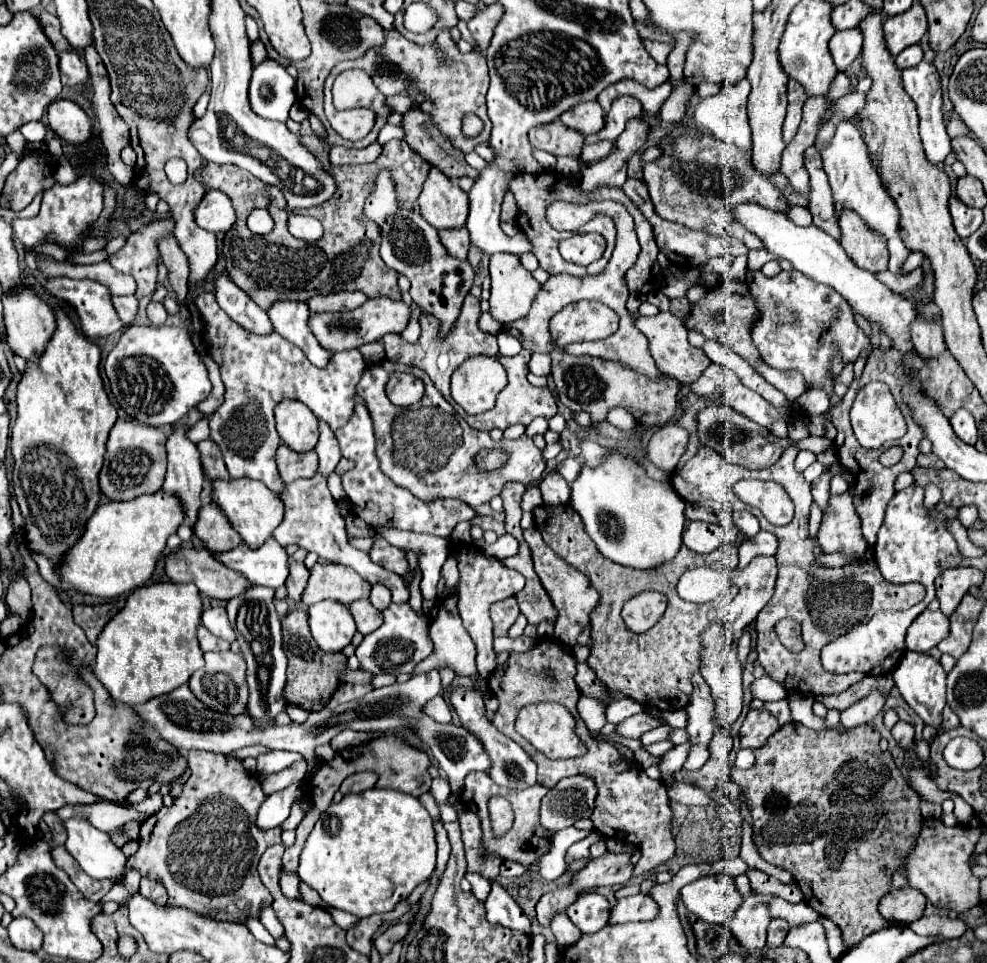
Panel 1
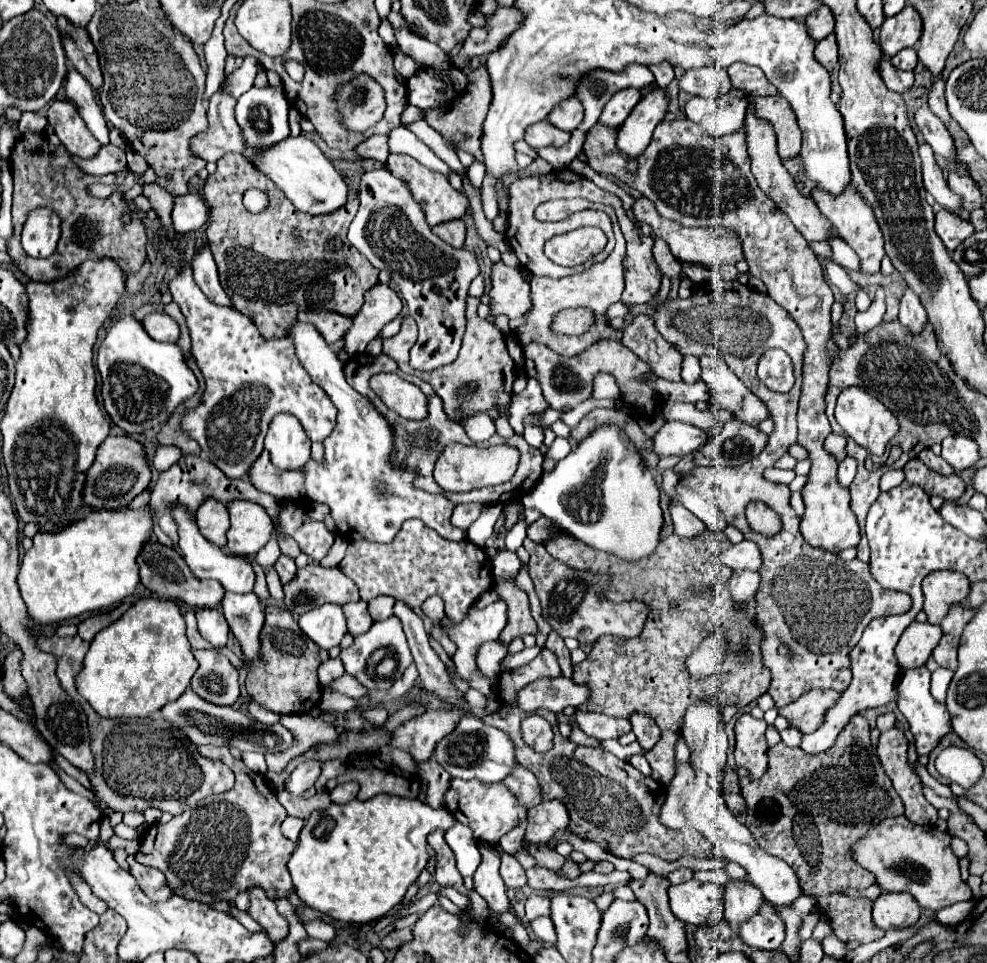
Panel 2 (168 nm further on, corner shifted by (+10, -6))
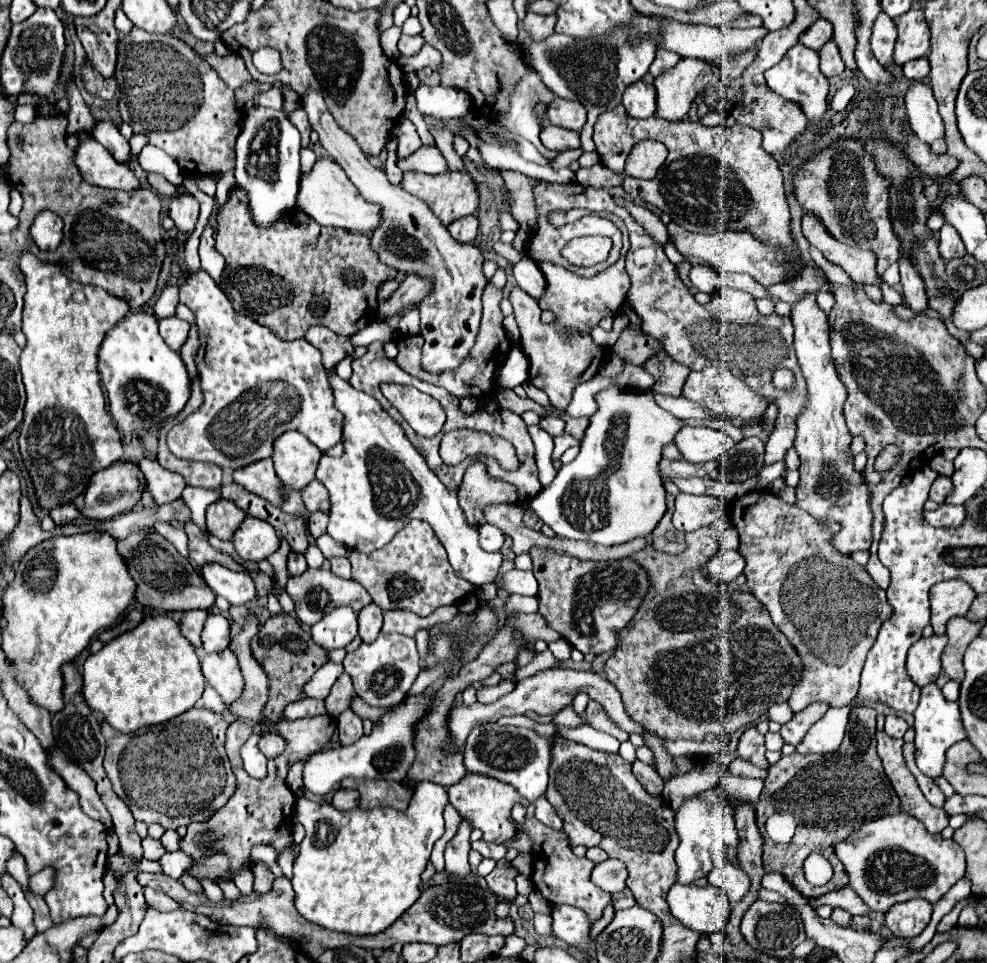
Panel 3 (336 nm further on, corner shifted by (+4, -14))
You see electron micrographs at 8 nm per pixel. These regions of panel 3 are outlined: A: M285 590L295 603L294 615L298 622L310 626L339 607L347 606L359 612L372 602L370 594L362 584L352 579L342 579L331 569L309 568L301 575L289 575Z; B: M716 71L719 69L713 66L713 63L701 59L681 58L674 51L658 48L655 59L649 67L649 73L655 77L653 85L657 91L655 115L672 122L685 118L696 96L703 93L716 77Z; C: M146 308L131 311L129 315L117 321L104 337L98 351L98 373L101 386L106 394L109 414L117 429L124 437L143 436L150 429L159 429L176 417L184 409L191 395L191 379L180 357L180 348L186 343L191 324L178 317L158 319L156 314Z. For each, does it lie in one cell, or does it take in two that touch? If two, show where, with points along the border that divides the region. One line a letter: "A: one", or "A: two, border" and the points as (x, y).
A: one
B: two, border (680, 57), (673, 67), (665, 70), (655, 78)
C: two, border (159, 319), (158, 331), (161, 338), (178, 352)

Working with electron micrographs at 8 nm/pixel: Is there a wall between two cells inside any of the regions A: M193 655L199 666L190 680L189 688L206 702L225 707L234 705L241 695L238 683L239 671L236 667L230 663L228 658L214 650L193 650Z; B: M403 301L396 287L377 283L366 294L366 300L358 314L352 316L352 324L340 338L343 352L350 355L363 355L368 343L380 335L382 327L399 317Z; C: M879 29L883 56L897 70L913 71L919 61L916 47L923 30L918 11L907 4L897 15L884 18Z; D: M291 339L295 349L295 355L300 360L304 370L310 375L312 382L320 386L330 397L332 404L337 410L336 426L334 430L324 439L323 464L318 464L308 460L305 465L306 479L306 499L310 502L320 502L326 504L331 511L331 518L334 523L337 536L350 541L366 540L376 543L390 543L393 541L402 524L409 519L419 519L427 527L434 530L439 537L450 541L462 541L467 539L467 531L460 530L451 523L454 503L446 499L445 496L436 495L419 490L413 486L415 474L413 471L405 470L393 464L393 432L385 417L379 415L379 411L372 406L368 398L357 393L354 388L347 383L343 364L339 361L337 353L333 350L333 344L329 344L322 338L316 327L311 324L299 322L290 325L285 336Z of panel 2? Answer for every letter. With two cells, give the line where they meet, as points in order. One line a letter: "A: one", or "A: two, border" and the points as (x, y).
A: one
B: one
C: two, border (915, 48), (902, 48), (888, 59)
D: one

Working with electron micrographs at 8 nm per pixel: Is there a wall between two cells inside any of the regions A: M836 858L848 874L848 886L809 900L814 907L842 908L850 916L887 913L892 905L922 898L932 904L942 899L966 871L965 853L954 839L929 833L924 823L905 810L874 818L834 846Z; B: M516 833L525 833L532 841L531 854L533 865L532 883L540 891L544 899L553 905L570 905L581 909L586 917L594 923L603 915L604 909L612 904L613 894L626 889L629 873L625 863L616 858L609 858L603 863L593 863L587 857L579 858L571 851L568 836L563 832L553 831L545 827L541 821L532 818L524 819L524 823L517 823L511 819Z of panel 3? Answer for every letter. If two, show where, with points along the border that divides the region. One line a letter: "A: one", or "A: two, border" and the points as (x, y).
A: two, border (846, 886), (869, 908), (870, 912)
B: two, border (595, 865), (590, 873), (590, 879), (612, 894)

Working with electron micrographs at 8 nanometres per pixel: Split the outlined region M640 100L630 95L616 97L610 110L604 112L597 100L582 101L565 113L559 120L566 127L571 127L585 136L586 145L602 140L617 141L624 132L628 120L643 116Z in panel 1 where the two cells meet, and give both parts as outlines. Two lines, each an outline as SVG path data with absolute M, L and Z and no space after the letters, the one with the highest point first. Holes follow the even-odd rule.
M630 95L616 97L612 101L610 110L605 112L604 127L597 133L585 136L586 145L602 140L617 141L618 136L624 132L628 120L643 116L643 107L640 100Z
M597 100L582 101L565 113L561 113L559 120L566 127L579 131L584 136L597 133L604 127L605 112Z

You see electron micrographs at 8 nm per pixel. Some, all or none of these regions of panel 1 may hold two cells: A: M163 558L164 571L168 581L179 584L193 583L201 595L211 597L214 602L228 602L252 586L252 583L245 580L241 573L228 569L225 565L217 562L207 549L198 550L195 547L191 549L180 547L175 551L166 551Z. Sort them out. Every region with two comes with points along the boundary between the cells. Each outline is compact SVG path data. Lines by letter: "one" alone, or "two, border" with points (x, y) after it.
A: one

